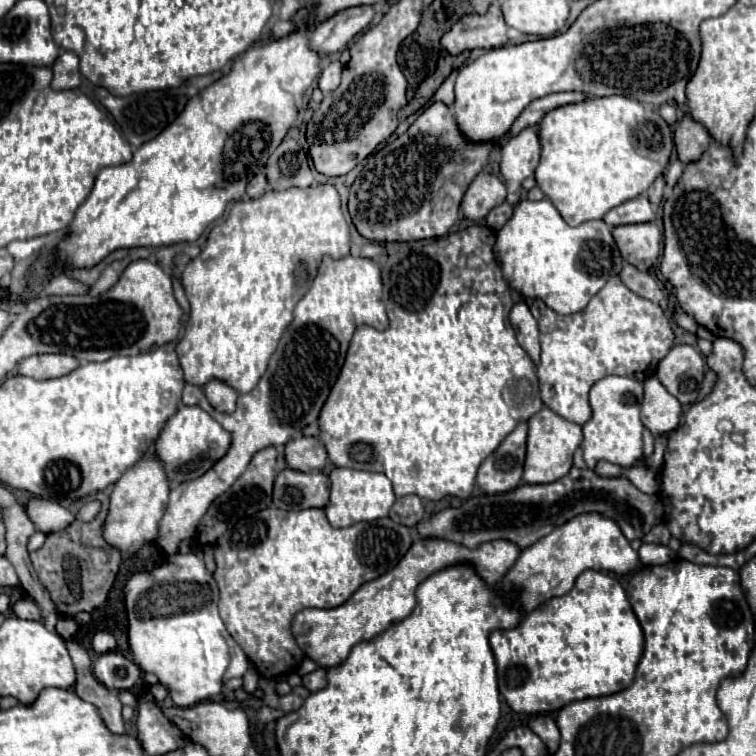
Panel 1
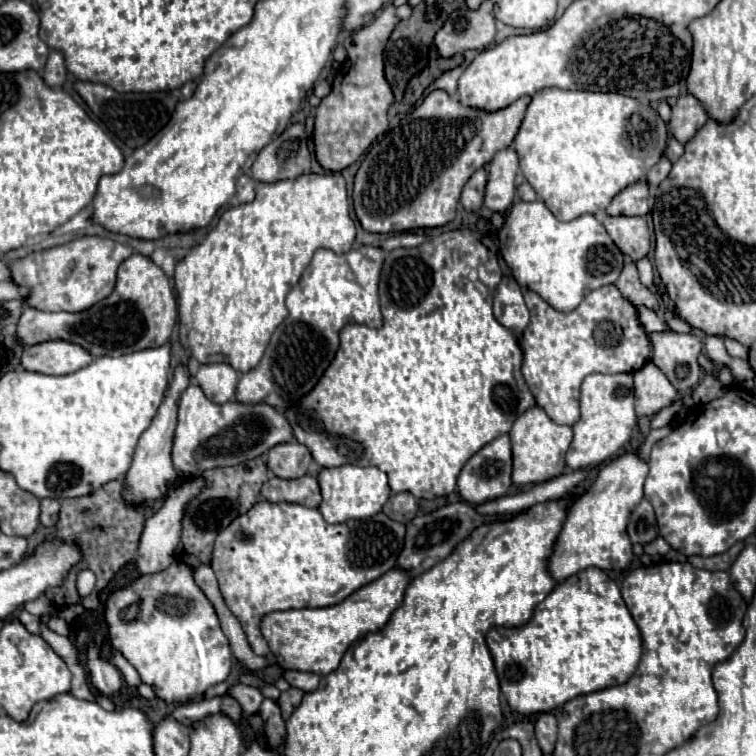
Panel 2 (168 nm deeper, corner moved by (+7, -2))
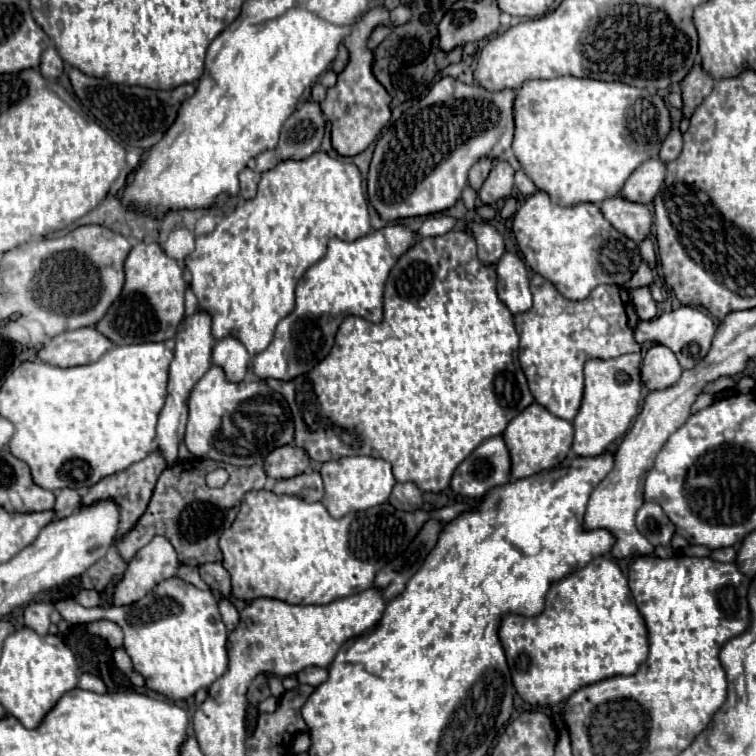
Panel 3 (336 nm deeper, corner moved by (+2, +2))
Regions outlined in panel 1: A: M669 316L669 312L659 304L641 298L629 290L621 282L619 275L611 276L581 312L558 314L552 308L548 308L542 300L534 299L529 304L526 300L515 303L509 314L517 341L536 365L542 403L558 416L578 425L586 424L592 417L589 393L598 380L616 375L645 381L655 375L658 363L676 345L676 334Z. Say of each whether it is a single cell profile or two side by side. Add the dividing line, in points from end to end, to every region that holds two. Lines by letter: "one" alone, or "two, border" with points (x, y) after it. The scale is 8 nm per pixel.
A: two, border (529, 304), (530, 313), (538, 326), (540, 354), (537, 367)

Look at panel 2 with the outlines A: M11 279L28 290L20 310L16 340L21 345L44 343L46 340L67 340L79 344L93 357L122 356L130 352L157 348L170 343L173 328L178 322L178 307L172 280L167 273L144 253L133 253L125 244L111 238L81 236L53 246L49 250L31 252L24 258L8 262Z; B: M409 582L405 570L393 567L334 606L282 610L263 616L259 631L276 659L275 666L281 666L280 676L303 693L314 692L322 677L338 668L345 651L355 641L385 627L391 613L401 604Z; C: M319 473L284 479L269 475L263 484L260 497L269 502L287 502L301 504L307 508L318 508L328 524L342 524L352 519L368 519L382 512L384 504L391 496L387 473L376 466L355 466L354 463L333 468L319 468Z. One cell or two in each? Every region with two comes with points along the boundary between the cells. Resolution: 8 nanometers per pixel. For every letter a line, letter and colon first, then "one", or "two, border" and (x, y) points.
A: two, border (133, 253), (118, 266), (112, 291), (88, 308), (75, 312), (51, 312), (23, 307)
B: two, border (281, 671), (287, 669), (313, 671), (321, 677)
C: two, border (316, 475), (321, 495), (318, 507)

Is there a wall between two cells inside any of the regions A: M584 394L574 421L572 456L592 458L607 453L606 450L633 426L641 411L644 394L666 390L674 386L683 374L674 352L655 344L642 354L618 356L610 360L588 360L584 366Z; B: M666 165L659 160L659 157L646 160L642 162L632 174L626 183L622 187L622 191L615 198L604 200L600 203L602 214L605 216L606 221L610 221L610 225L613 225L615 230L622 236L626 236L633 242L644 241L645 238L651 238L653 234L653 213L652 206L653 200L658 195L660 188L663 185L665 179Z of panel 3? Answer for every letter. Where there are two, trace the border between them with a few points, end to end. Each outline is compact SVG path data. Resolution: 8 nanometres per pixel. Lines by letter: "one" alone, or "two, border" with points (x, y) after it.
A: two, border (642, 354), (639, 375), (644, 392)
B: two, border (618, 195), (624, 199), (649, 206)

